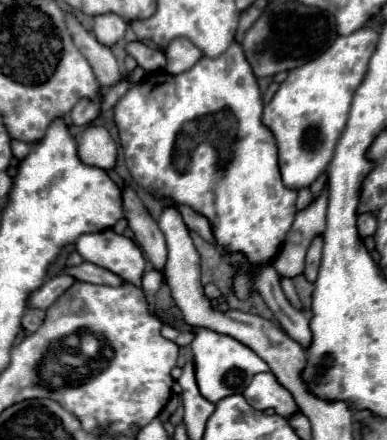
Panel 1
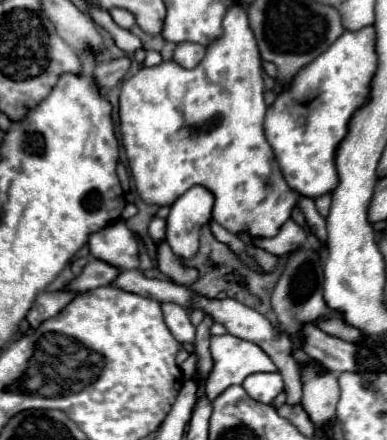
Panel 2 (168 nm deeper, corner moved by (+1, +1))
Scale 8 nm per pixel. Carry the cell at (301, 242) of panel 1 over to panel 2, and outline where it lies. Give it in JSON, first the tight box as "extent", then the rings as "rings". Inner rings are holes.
{"extent":[253,220,305,256],"rings":[[[287,220],[279,234],[273,236],[273,238],[253,238],[255,246],[275,254],[275,256],[281,256],[281,254],[287,254],[287,252],[293,252],[295,248],[301,246],[301,242],[305,240],[305,232],[301,226],[297,226],[293,220]]]}

